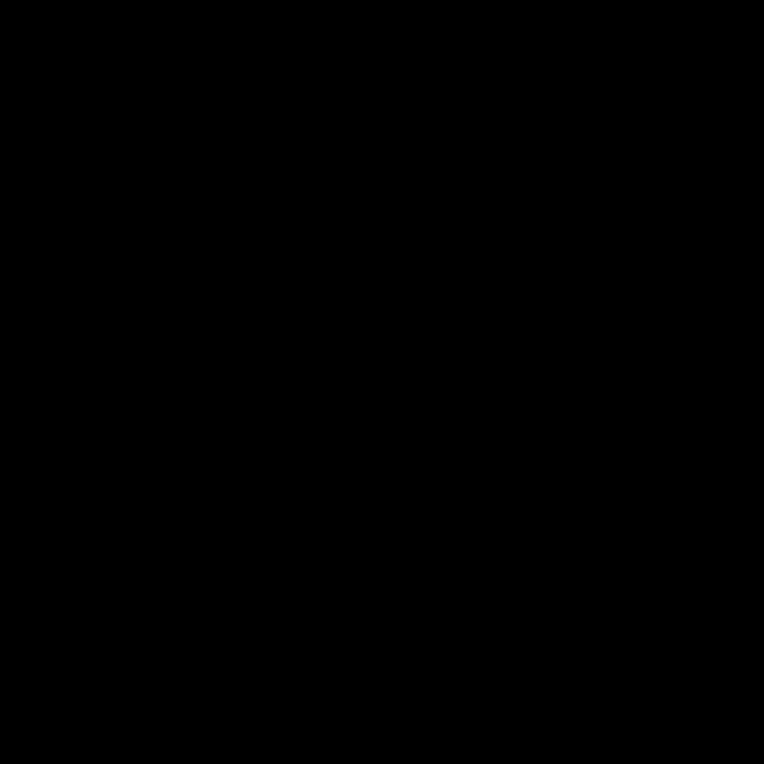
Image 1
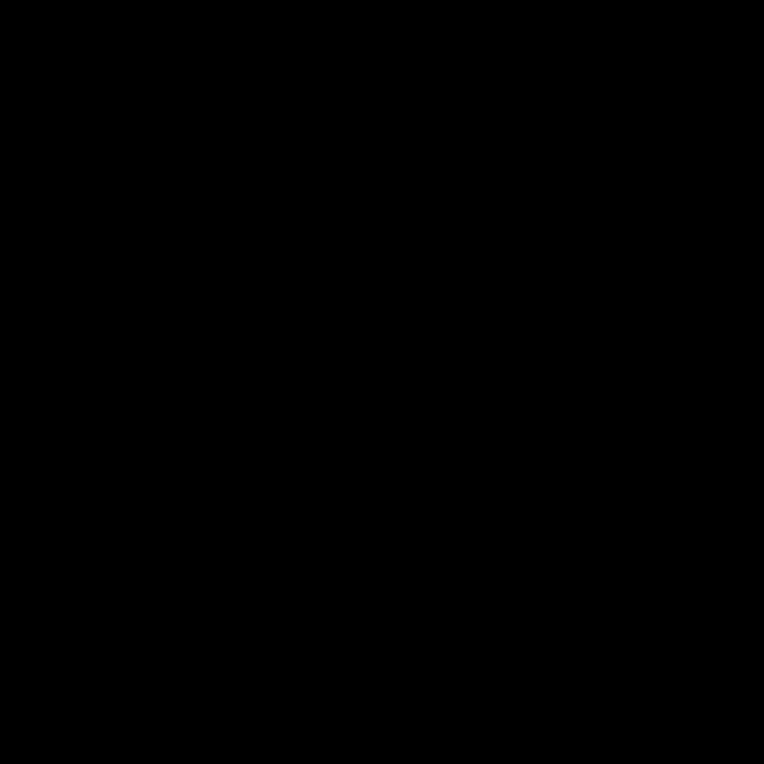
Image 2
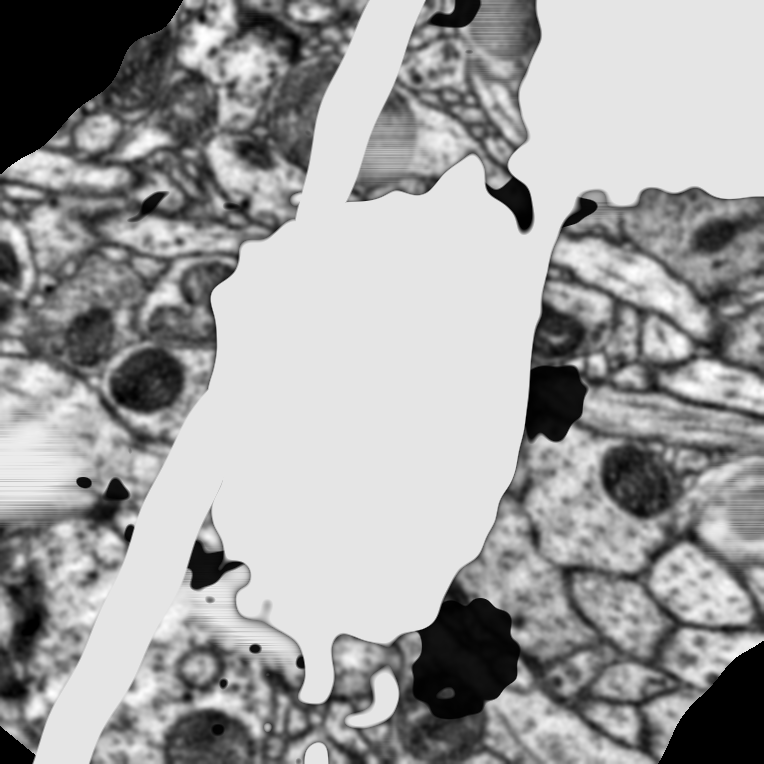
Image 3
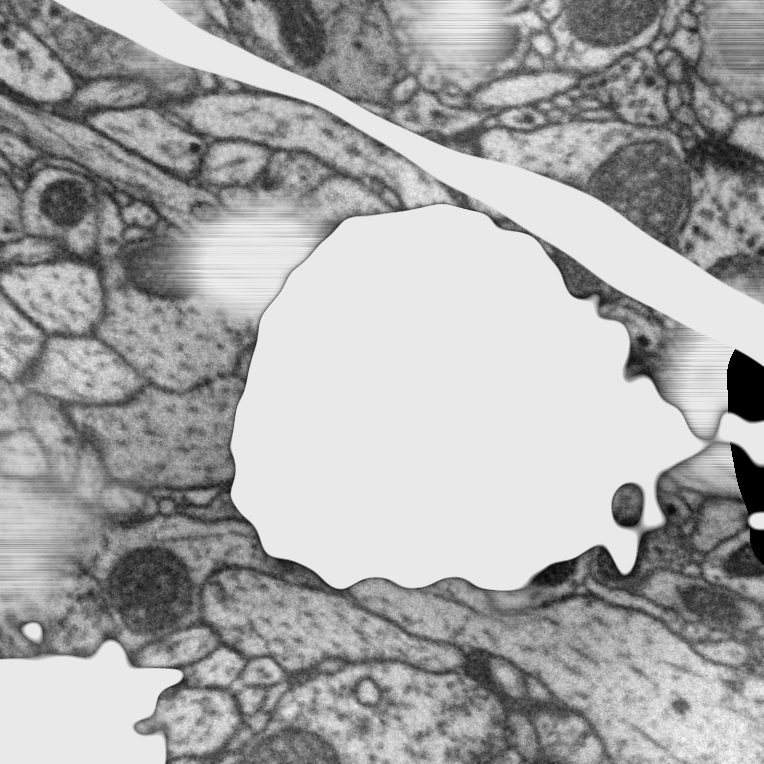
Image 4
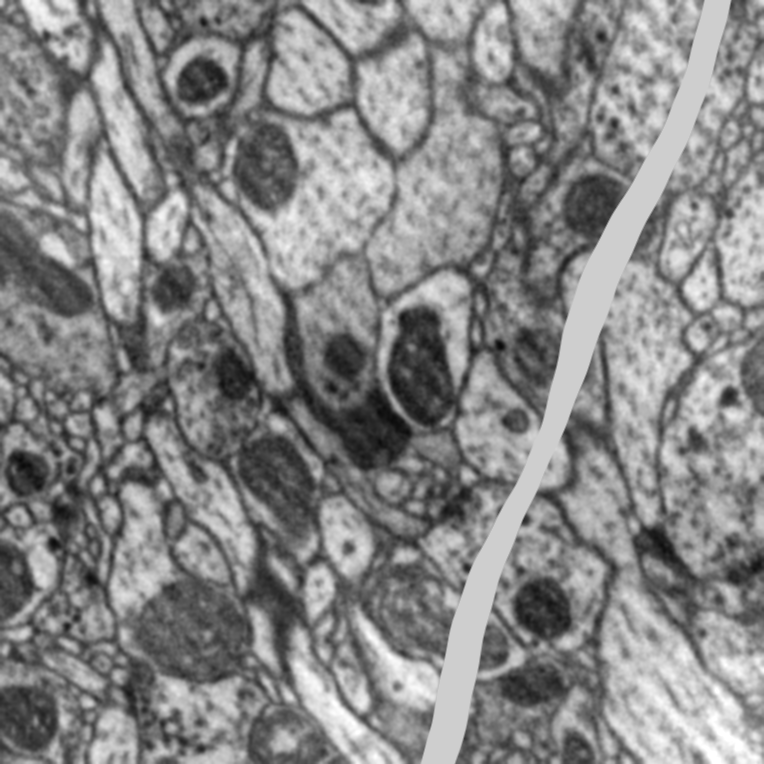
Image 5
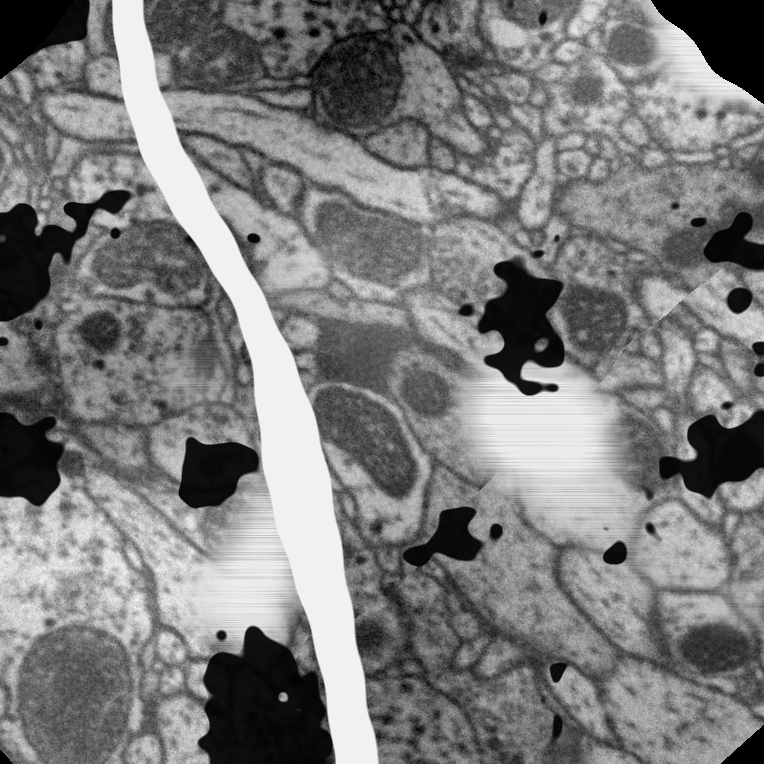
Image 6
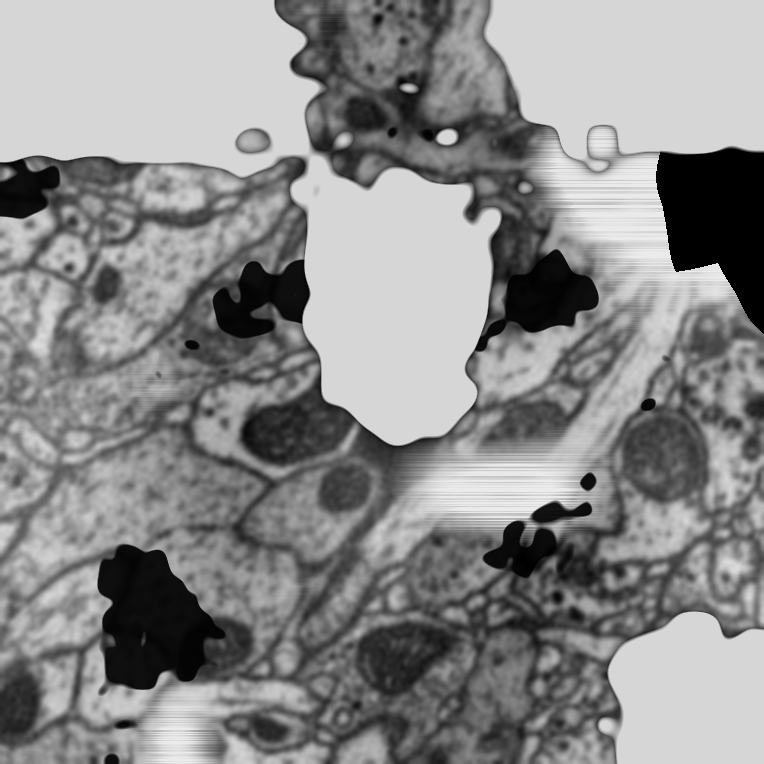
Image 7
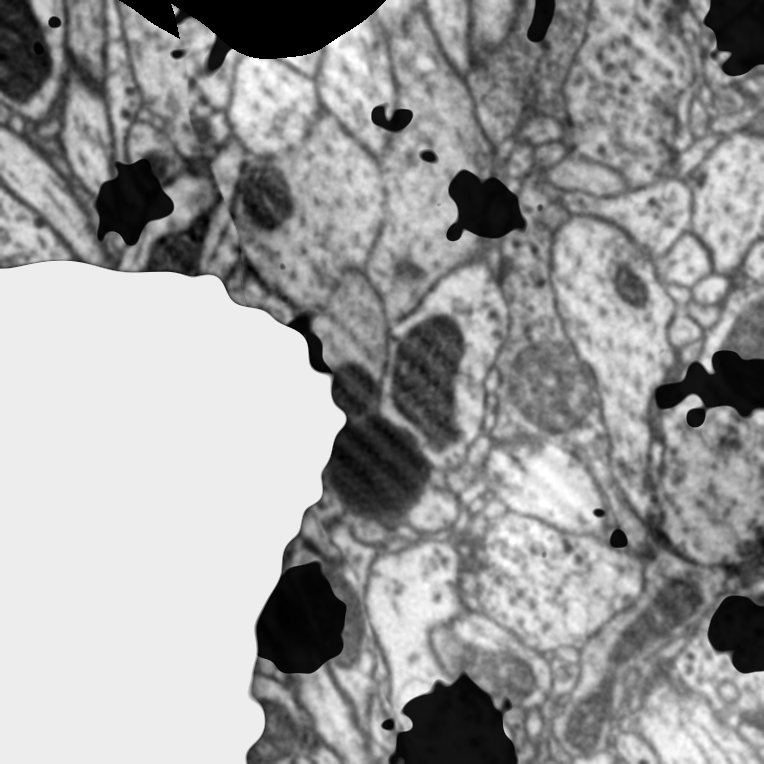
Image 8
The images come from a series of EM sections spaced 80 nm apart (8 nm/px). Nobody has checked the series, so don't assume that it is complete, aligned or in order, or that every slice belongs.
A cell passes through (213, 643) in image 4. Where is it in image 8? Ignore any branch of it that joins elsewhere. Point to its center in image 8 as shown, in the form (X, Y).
(656, 216)

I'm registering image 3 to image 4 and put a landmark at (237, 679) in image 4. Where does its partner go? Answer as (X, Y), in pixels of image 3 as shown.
(326, 725)

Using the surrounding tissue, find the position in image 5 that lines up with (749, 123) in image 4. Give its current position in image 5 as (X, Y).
(110, 727)

